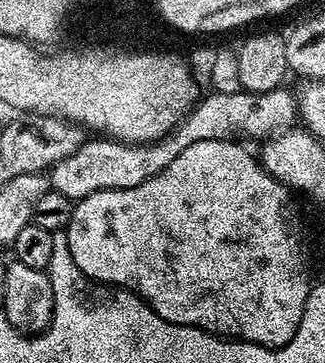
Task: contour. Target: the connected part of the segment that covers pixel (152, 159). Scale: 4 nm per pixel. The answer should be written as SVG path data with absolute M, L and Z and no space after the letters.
M281 86L269 92L245 92L222 94L209 91L208 97L201 99L192 111L177 124L175 130L168 132L153 144L124 144L111 138L88 138L67 158L62 158L50 170L51 191L70 198L73 202L86 198L102 190L126 190L130 186L142 186L150 178L162 174L186 146L194 142L211 140L235 140L249 136L252 140L263 142L279 133L289 131L292 123L298 120L298 100L295 95Z

